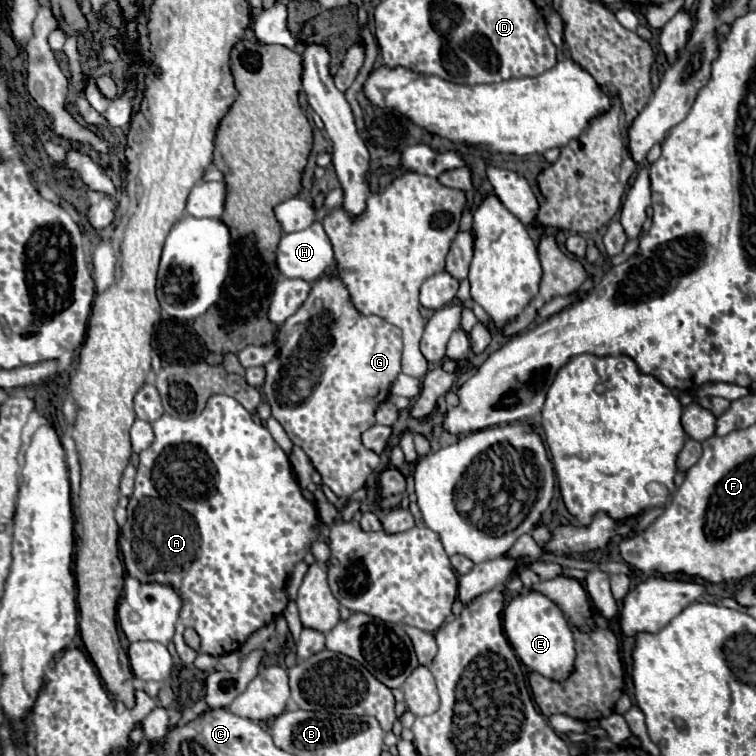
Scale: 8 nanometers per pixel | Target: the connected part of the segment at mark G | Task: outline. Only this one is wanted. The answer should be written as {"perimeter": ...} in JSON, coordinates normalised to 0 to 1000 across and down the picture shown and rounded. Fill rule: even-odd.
{"perimeter":[[[429,365],[413,376],[410,392],[394,413],[368,434],[362,455],[368,460],[365,471],[349,484],[349,532],[357,534],[360,550],[373,561],[384,582],[405,598],[426,638],[447,659],[463,659],[503,614],[503,603],[479,587],[479,574],[497,563],[497,540],[513,526],[519,505],[529,495],[532,439],[503,418],[481,418],[468,405],[458,376],[447,365]]]}

